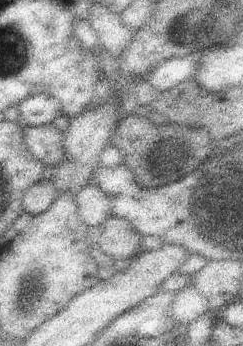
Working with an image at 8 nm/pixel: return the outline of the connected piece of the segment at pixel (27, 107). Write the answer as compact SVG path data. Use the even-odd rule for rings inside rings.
M34 93L18 105L20 121L30 127L49 124L62 114L60 105L45 93Z

